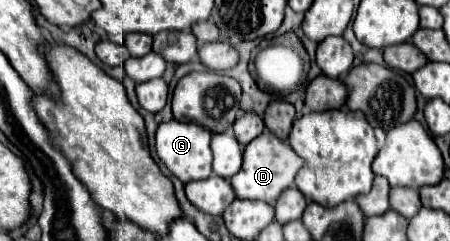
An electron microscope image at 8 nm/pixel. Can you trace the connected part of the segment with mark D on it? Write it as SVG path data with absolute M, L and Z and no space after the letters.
M265 130L261 138L255 138L253 142L249 142L249 146L245 146L243 168L231 178L235 196L241 200L263 200L267 204L275 204L279 194L293 186L293 178L301 168L301 164L303 164L301 158L287 142L279 140L269 130Z

